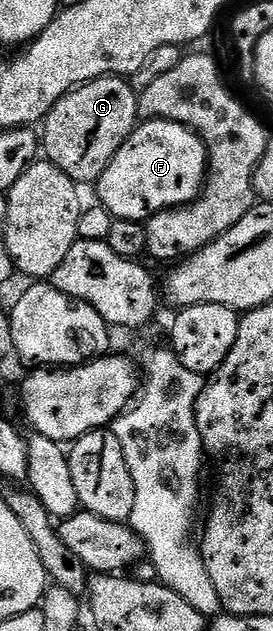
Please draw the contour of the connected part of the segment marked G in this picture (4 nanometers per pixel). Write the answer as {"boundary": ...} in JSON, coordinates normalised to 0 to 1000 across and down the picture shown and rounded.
{"boundary":[[[363,122],[355,128],[289,135],[238,151],[154,193],[154,236],[172,254],[256,285],[333,295],[498,203],[502,158],[502,143],[451,122]]]}

